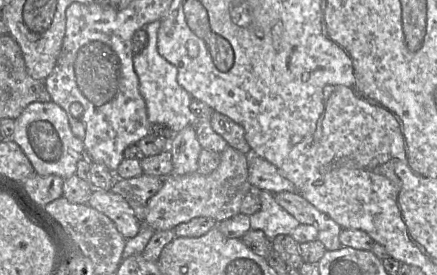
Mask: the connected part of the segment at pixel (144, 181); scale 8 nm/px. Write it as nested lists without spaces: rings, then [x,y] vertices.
[[[145,173],[133,178],[116,178],[111,191],[124,197],[137,219],[144,222],[148,213],[148,202],[162,188],[165,178]]]

